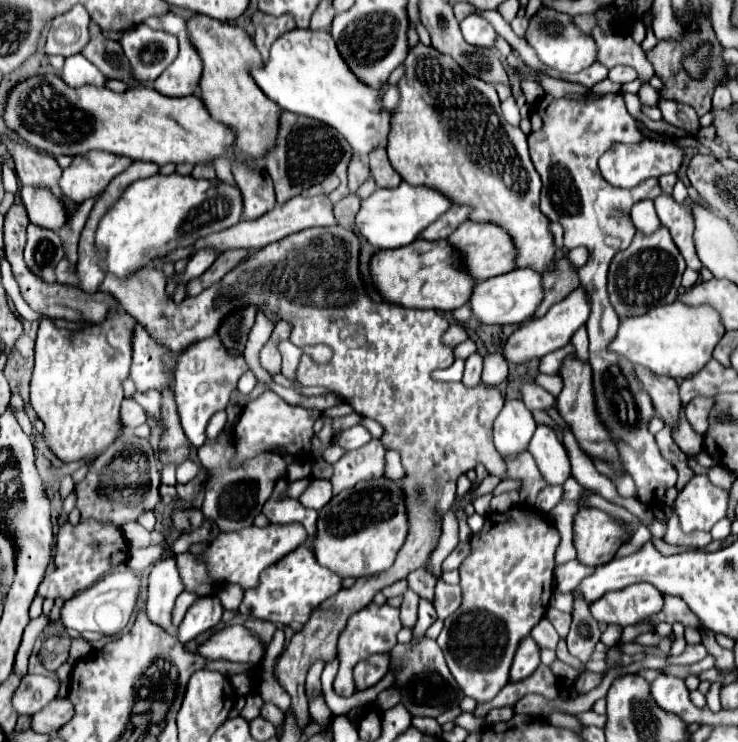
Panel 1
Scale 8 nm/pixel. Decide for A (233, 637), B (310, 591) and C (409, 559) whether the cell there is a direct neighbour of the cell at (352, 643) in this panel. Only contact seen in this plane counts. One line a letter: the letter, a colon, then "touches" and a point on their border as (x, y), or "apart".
A: apart
B: apart
C: touches (346, 624)

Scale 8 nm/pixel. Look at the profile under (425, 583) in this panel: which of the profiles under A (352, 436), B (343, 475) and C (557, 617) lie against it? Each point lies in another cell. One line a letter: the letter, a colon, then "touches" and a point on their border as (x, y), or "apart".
A: apart
B: apart
C: apart

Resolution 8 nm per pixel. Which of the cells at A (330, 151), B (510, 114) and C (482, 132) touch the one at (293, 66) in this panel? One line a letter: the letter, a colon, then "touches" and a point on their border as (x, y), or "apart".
A: touches (326, 124)
B: apart
C: touches (389, 129)

